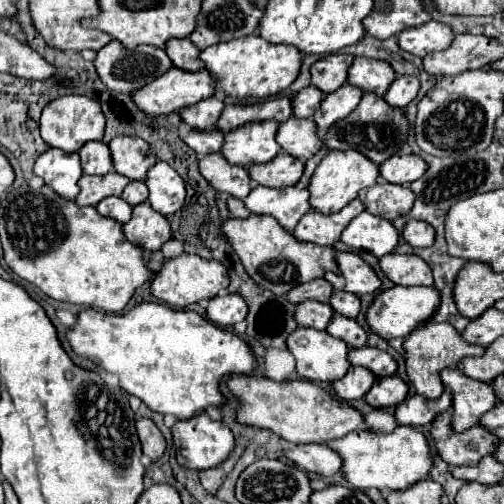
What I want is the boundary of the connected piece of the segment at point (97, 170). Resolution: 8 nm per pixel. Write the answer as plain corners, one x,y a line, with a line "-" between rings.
90,141
78,151
82,159
82,171
86,175
106,175
112,171
112,155
106,143

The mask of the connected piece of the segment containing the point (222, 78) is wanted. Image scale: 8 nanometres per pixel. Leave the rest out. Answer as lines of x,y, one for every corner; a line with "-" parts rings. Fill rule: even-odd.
250,35
250,37
212,45
204,49
200,57
206,63
206,69
210,69
214,79
218,81
216,89
236,99
240,97
266,99
270,95
276,95
288,89
296,81
300,73
300,65
302,65
302,55
298,47
274,45
274,43
264,41
260,35

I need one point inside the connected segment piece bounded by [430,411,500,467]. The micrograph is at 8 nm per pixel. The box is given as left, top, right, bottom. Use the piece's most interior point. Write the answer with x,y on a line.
467,448

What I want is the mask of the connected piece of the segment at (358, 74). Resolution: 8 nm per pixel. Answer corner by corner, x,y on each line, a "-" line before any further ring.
356,57
348,71
350,85
360,87
364,91
372,91
382,97
394,79
396,79
396,71
390,67
390,63
370,57

